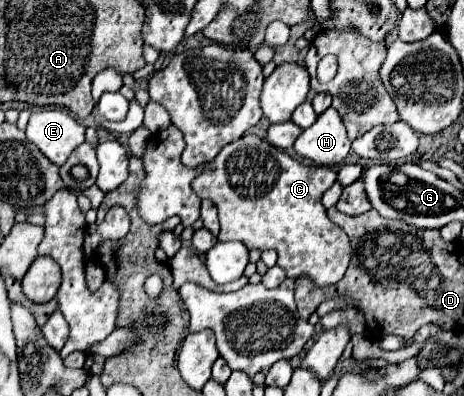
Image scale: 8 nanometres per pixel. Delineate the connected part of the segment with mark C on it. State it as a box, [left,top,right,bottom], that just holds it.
[191,135,351,285]

